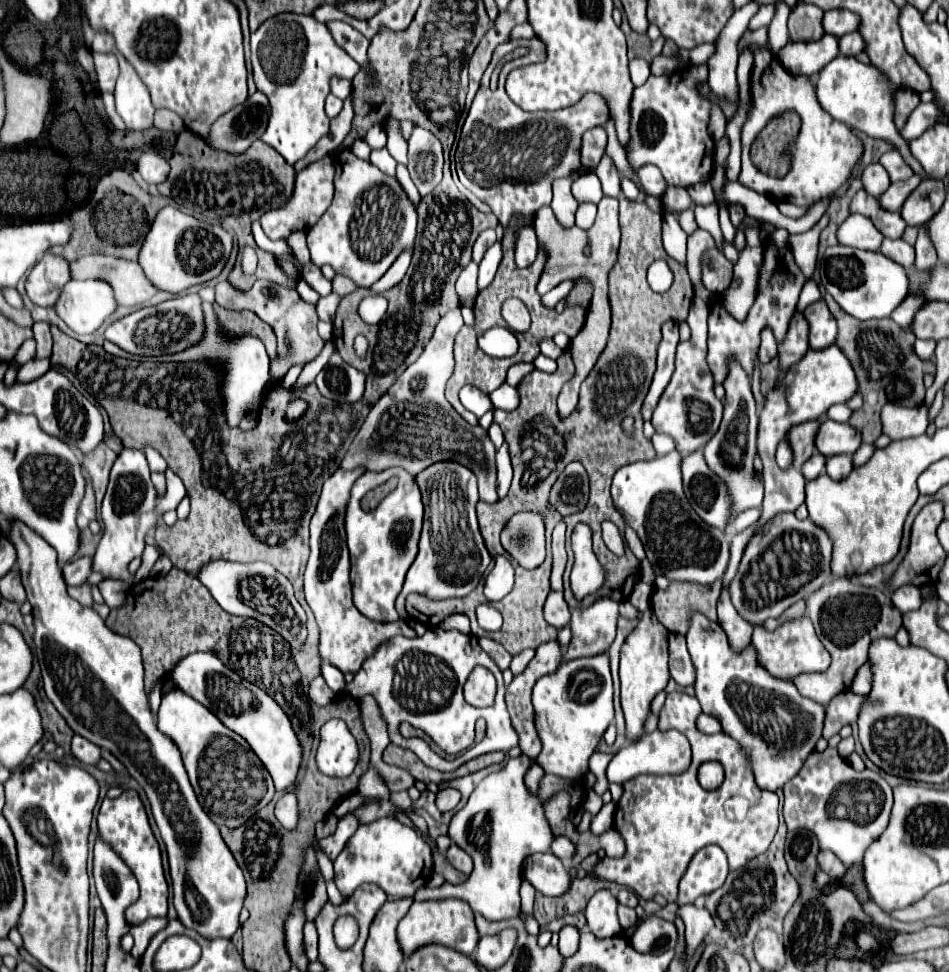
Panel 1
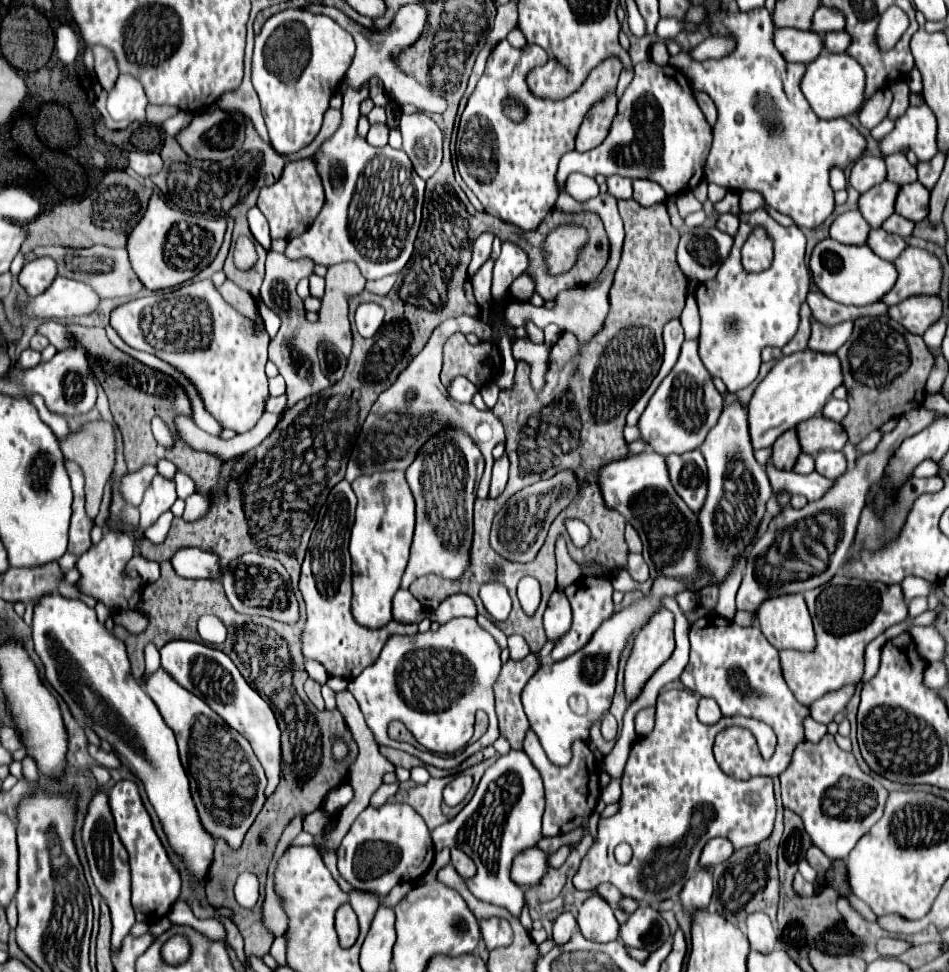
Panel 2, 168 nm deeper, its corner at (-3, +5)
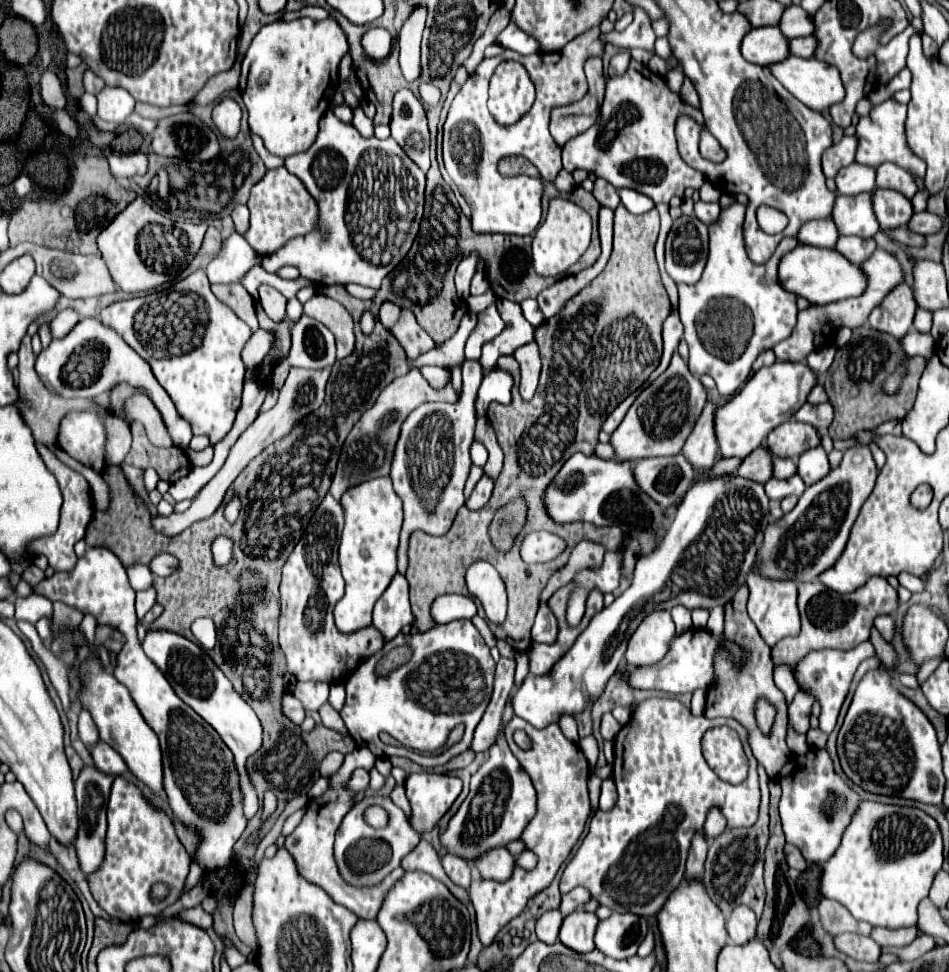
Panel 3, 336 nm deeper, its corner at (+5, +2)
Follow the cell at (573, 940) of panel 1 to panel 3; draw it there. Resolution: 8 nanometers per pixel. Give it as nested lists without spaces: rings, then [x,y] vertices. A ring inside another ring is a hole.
[[[557,909],[543,913],[537,919],[537,925],[535,925],[535,933],[537,933],[539,941],[543,941],[547,945],[553,945],[557,941],[557,935],[559,935],[561,921],[563,921],[563,915]]]

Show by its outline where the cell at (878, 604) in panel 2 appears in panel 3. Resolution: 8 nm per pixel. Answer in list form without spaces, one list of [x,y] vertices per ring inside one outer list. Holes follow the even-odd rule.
[[[871,577],[863,587],[849,595],[839,595],[827,591],[823,583],[813,581],[813,583],[799,583],[799,611],[801,611],[801,631],[795,637],[785,637],[773,647],[773,661],[775,663],[789,663],[795,667],[795,661],[799,661],[807,651],[813,649],[853,649],[859,643],[869,639],[869,629],[873,625],[873,619],[877,615],[891,615],[897,609],[897,591],[887,583],[885,577]]]

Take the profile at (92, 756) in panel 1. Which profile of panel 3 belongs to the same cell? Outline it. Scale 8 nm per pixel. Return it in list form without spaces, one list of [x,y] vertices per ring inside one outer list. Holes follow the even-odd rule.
[[[103,741],[95,745],[91,755],[93,755],[93,763],[99,771],[105,771],[105,773],[111,773],[111,775],[123,775],[127,771],[123,757]]]

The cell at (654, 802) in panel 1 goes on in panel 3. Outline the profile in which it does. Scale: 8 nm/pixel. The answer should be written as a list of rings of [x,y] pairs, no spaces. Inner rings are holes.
[[[645,699],[645,701],[641,701],[641,703],[637,705],[637,709],[633,711],[631,721],[629,721],[627,725],[623,725],[621,731],[617,733],[613,745],[615,745],[615,763],[613,763],[613,775],[615,775],[615,777],[613,777],[613,779],[615,779],[617,793],[619,793],[617,803],[613,805],[611,811],[597,811],[597,813],[593,815],[591,825],[589,825],[589,833],[585,835],[585,839],[583,839],[583,843],[579,845],[577,853],[573,855],[573,859],[569,861],[569,865],[567,865],[565,871],[563,871],[563,877],[561,877],[561,893],[569,893],[569,891],[575,889],[575,887],[585,887],[585,889],[591,893],[591,897],[593,897],[599,905],[605,905],[605,907],[609,907],[611,911],[617,911],[617,913],[633,913],[633,915],[641,915],[641,917],[653,917],[653,915],[659,913],[659,909],[663,907],[663,903],[667,901],[667,897],[671,895],[671,891],[675,891],[675,887],[679,887],[679,883],[683,881],[683,877],[685,877],[685,859],[687,859],[687,849],[689,849],[689,845],[691,845],[691,837],[693,837],[695,831],[699,831],[699,829],[703,827],[705,817],[707,817],[707,811],[709,811],[713,805],[721,807],[723,815],[727,817],[727,825],[729,825],[729,827],[751,827],[751,823],[755,823],[755,819],[757,819],[757,809],[759,809],[757,761],[755,761],[755,757],[753,757],[752,751],[747,743],[747,731],[743,729],[743,725],[741,725],[739,721],[735,721],[735,719],[705,719],[705,717],[695,717],[695,715],[691,715],[691,711],[689,711],[681,701],[677,701],[677,699]],[[719,725],[727,725],[727,727],[731,727],[733,731],[737,731],[737,735],[739,735],[739,739],[741,739],[743,744],[745,754],[748,757],[748,777],[743,783],[739,783],[739,785],[731,785],[731,783],[721,781],[721,779],[715,775],[715,771],[705,763],[705,757],[703,757],[703,753],[701,753],[701,737],[705,735],[707,729],[719,727]]]

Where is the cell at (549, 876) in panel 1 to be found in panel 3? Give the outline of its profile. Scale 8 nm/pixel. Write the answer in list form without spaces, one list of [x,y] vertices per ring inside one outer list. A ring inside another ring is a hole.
[[[497,847],[479,855],[475,861],[471,861],[471,865],[479,871],[483,879],[505,881],[515,869],[515,857],[505,847]]]

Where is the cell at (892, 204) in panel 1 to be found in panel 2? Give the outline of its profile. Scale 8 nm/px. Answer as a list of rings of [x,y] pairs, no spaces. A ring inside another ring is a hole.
[[[881,182],[873,186],[859,198],[859,210],[863,218],[871,224],[871,228],[879,228],[883,220],[887,220],[895,212],[895,198],[899,194],[899,184],[895,182]]]

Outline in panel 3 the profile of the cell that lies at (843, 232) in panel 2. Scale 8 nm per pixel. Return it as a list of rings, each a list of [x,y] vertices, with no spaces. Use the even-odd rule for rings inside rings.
[[[825,219],[825,221],[809,221],[809,223],[803,223],[799,233],[797,233],[797,241],[801,245],[813,245],[813,247],[835,247],[839,239],[839,233],[835,231],[835,225],[831,223],[831,219]]]

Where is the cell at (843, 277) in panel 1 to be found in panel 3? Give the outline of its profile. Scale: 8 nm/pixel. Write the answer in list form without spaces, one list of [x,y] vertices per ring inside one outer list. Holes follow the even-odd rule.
[[[797,245],[793,251],[781,257],[779,283],[785,291],[795,293],[797,297],[805,297],[809,303],[815,305],[827,305],[839,299],[861,295],[865,287],[863,271],[859,271],[859,265],[849,263],[847,259],[843,259],[843,255],[837,255],[835,249],[819,249],[803,245]]]

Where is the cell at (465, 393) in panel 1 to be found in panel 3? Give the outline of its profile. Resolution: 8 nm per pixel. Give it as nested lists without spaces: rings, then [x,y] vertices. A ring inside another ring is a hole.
[[[425,365],[425,367],[421,367],[421,375],[423,375],[433,387],[443,387],[443,385],[451,379],[449,369],[445,369],[445,367],[429,367],[429,365]]]

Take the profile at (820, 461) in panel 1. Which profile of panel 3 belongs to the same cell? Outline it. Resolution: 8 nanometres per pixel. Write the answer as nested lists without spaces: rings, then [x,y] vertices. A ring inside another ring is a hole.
[[[773,459],[773,477],[775,479],[789,479],[791,475],[795,475],[795,463],[791,459]]]

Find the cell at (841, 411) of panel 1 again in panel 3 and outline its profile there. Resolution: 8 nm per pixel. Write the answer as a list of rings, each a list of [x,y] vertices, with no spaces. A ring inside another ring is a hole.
[[[805,403],[795,415],[793,415],[795,421],[801,421],[801,423],[809,423],[813,425],[817,431],[827,431],[827,427],[831,425],[833,421],[833,407],[829,403],[821,403],[821,405],[809,405]]]

